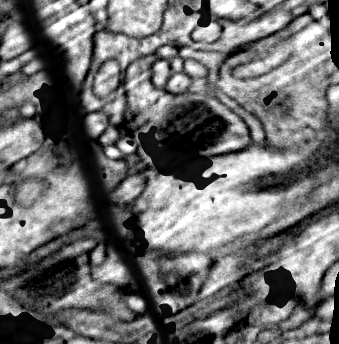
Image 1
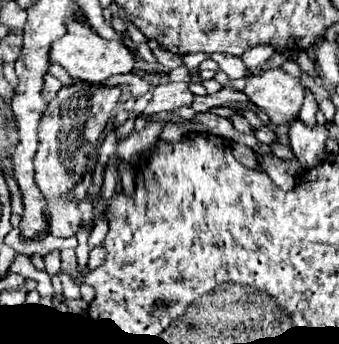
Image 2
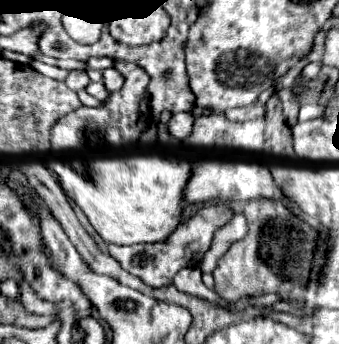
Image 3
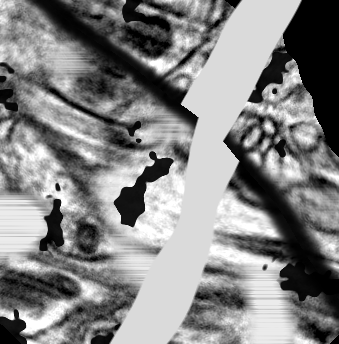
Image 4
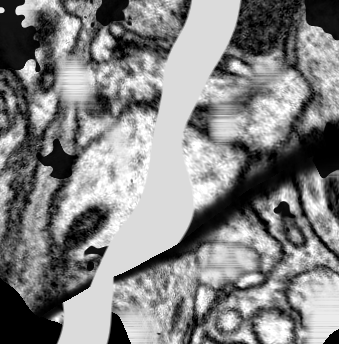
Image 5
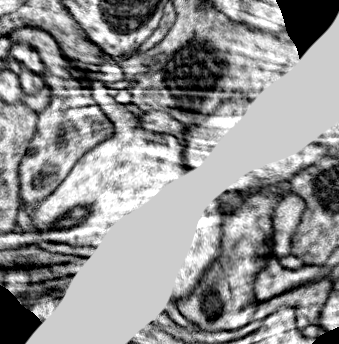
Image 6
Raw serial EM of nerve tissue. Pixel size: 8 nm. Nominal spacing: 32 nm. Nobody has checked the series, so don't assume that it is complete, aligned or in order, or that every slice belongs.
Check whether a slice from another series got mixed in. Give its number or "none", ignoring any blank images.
2

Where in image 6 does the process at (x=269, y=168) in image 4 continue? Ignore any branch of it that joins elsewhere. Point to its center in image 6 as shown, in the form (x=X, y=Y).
(x=6, y=89)

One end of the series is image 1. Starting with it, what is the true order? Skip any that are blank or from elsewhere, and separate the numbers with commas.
1, 4, 5, 3, 6

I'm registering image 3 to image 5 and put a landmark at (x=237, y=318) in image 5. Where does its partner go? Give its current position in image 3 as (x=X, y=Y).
(x=67, y=45)

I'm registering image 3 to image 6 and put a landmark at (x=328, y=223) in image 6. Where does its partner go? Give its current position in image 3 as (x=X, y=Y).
(x=252, y=269)

